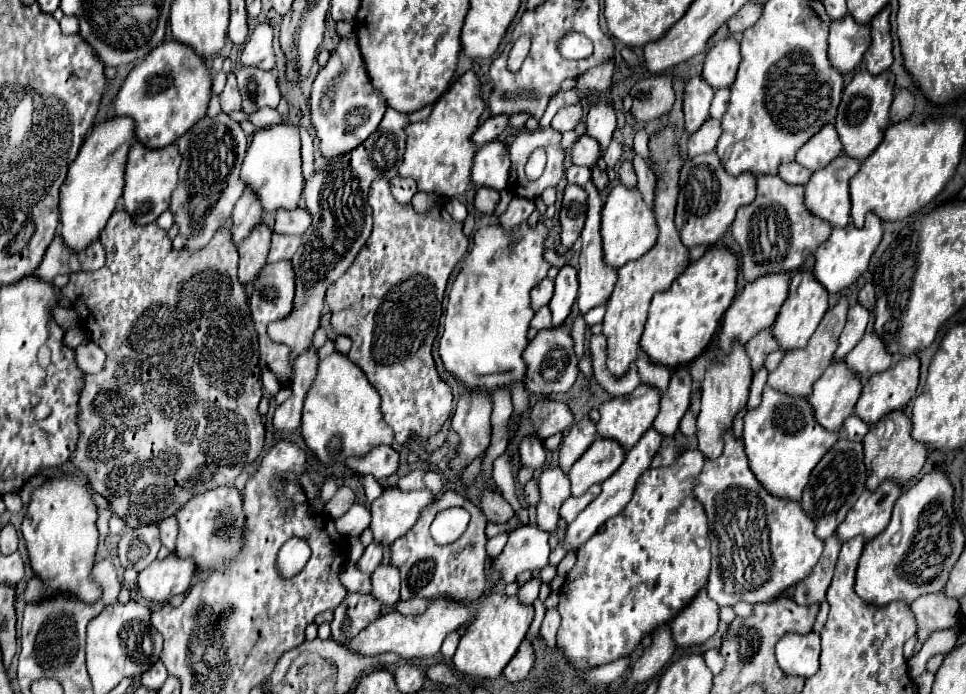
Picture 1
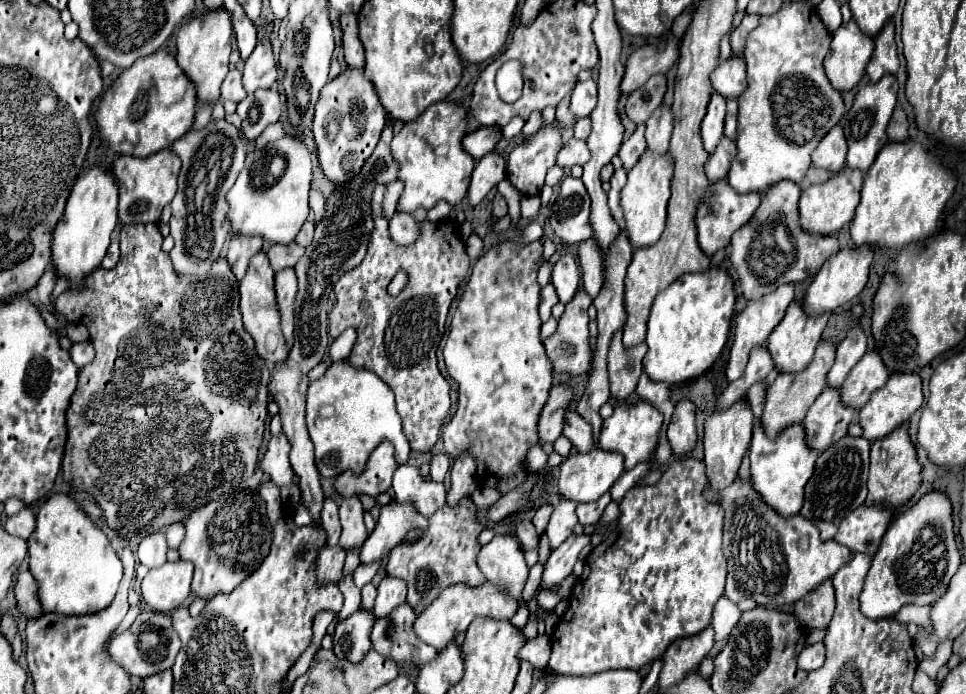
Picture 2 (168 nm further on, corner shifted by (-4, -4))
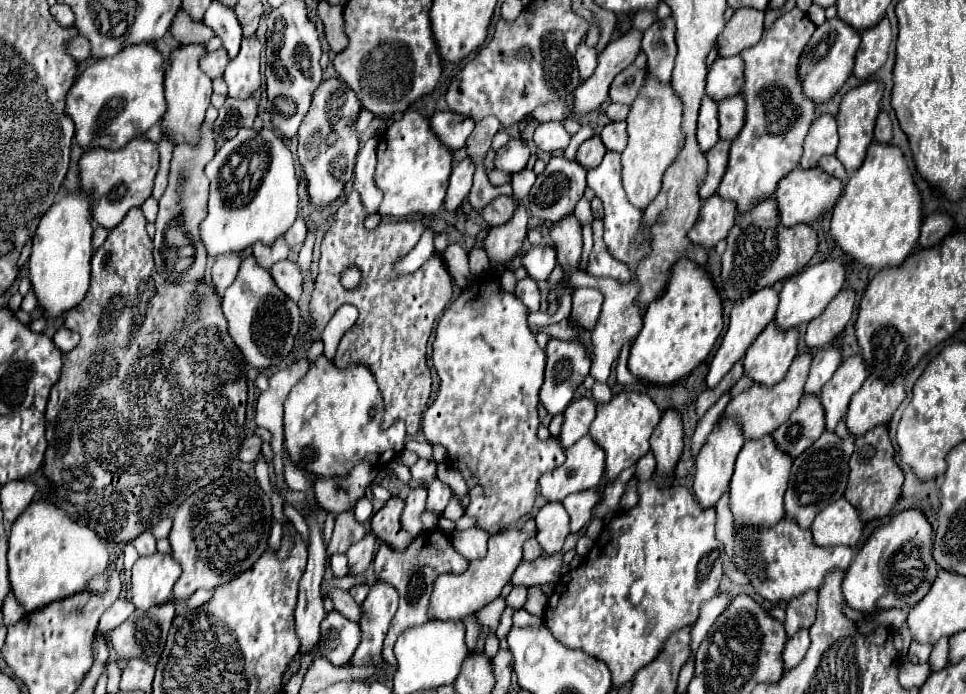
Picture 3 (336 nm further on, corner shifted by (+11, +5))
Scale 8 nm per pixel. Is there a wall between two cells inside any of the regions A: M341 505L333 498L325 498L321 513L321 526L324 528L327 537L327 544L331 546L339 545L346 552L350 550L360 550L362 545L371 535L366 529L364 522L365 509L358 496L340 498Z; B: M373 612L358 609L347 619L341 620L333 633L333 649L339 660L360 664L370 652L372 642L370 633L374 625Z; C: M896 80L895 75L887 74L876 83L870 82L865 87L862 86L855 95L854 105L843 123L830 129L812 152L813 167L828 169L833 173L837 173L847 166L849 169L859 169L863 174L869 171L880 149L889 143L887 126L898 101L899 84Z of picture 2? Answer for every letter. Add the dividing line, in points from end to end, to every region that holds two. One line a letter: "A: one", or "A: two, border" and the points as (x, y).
A: two, border (339, 505), (340, 525), (339, 544)
B: one
C: two, border (842, 124), (842, 130), (846, 139), (846, 166)

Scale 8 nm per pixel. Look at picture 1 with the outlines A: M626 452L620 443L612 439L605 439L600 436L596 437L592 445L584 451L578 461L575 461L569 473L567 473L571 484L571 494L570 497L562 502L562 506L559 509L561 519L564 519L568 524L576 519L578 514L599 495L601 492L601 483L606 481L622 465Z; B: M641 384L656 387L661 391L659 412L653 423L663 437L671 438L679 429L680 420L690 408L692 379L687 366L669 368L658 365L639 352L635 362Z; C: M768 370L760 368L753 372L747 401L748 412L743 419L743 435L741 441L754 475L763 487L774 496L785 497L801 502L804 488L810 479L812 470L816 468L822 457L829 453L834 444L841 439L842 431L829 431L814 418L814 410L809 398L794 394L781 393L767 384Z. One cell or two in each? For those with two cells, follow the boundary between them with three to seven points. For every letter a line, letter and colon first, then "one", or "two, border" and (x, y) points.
A: two, border (600, 484), (594, 483), (577, 496), (570, 494)
B: two, border (671, 368), (668, 384), (661, 391)
C: two, border (766, 383), (761, 392), (759, 402), (753, 408), (748, 409)

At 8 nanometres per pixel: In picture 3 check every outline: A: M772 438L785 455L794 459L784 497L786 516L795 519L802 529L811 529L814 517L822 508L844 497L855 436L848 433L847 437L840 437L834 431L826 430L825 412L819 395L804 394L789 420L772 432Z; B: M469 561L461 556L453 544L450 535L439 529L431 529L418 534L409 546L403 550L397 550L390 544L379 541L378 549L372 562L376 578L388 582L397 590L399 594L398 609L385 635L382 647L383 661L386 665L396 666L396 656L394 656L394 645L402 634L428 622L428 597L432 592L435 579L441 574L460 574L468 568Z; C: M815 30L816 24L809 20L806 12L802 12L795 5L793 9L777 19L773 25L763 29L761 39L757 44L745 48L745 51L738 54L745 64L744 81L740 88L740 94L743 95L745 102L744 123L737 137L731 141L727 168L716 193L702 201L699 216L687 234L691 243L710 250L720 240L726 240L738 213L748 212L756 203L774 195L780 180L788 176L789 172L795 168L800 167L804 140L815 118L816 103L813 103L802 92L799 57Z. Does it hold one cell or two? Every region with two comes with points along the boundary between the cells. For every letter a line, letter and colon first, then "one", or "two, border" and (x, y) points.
A: two, border (826, 431), (810, 446), (794, 459)
B: one
C: two, border (716, 193), (725, 199), (730, 199), (736, 205), (738, 212)

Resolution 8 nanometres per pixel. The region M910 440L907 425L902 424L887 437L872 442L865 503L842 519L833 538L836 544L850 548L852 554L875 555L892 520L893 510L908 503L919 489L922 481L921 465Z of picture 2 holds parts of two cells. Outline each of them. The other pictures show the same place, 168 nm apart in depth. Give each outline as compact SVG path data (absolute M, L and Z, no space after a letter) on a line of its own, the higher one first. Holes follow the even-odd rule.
M902 424L891 431L887 437L872 442L867 497L864 506L881 505L881 507L894 510L902 507L913 498L922 479L916 448L910 440L907 425Z
M862 504L842 519L833 541L850 548L852 554L873 556L878 552L892 517L893 510L889 508Z

